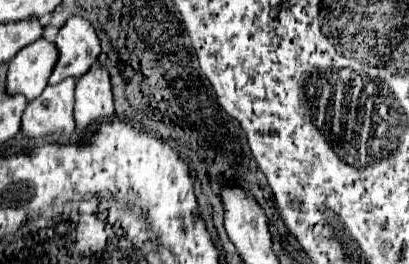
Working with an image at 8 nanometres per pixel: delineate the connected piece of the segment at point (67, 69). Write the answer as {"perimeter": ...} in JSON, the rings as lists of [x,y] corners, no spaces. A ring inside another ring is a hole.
{"perimeter":[[[72,16],[58,32],[56,38],[58,62],[52,70],[48,84],[58,84],[66,78],[82,78],[100,54],[100,40],[92,24],[80,16]]]}

